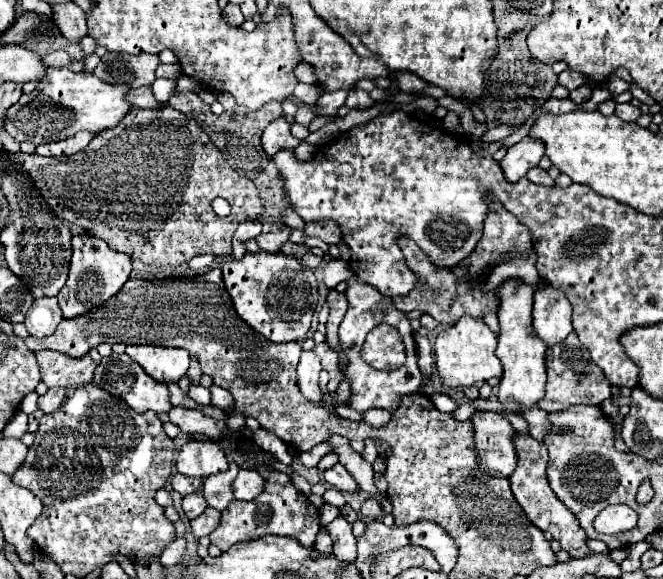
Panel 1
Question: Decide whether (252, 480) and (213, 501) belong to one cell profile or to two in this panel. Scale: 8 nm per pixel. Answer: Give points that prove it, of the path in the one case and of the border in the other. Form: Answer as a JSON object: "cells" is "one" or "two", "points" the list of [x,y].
{"cells":"two","points":[[236,501],[232,485],[235,483],[236,477],[238,476],[238,473],[241,471],[241,468]]}

